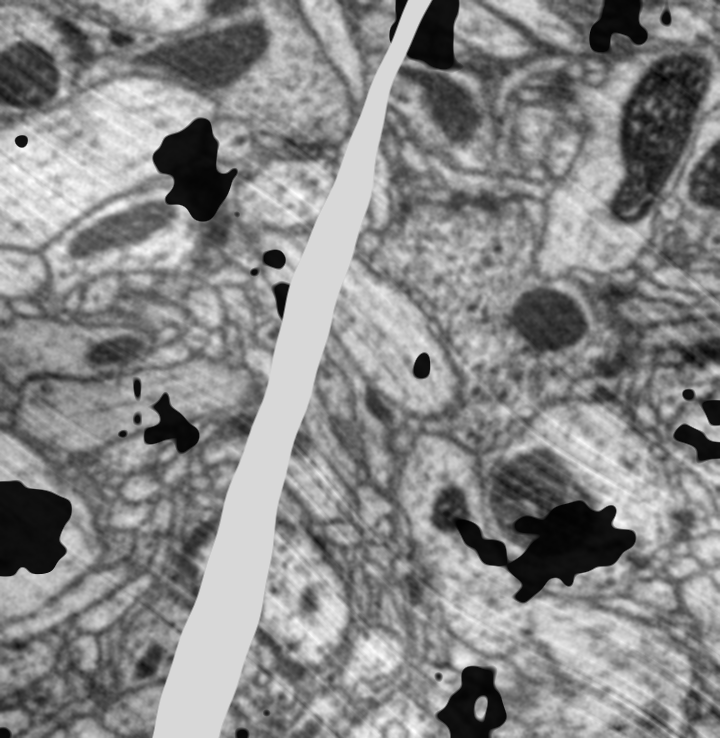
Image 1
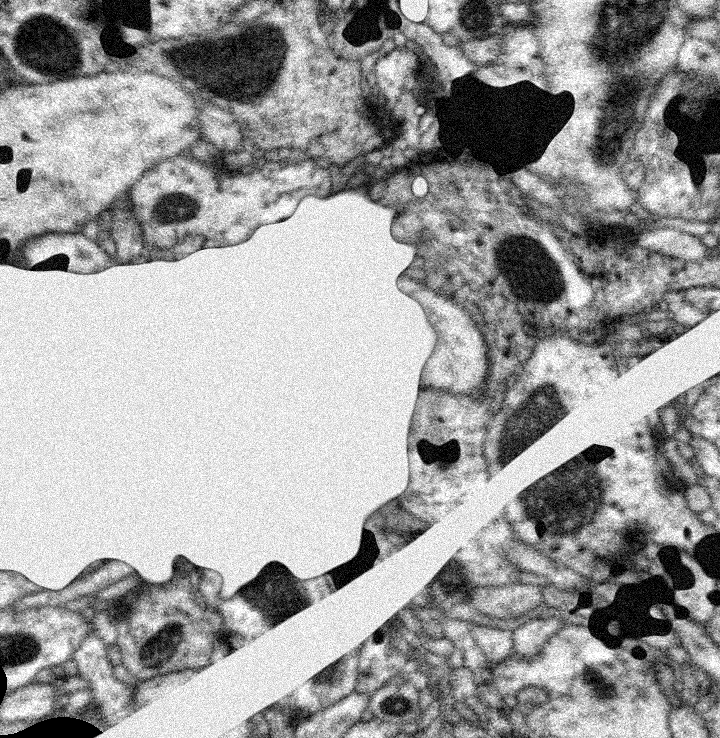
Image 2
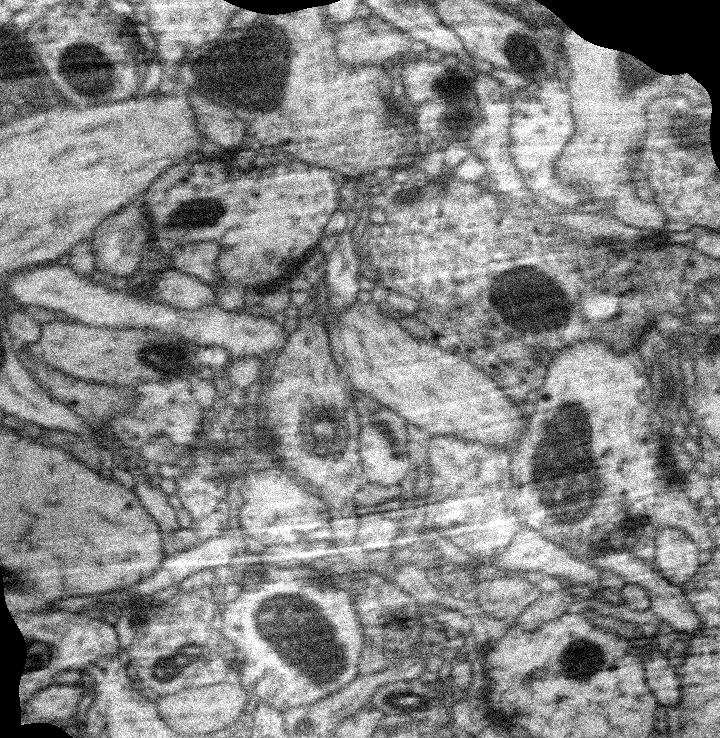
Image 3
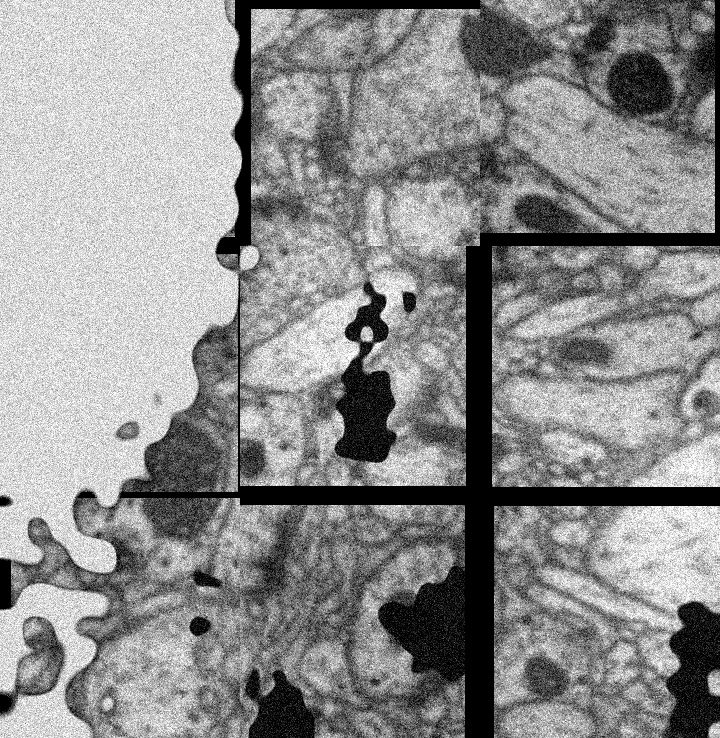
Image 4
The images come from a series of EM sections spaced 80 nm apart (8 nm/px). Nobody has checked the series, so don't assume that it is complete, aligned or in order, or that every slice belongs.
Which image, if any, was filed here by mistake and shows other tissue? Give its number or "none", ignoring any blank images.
none

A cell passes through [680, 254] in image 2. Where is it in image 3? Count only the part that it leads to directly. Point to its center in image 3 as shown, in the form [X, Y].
[717, 247]

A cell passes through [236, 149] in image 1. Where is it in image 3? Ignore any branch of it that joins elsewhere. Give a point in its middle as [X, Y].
[222, 127]

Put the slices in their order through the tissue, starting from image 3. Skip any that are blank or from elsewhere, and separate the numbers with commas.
3, 2, 4, 1

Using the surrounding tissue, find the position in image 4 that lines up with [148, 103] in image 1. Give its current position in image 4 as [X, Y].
[541, 96]

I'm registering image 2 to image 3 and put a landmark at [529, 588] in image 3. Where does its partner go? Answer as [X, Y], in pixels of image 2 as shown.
[524, 596]

